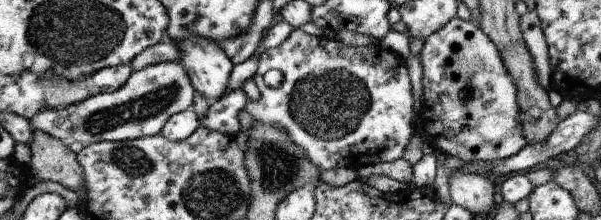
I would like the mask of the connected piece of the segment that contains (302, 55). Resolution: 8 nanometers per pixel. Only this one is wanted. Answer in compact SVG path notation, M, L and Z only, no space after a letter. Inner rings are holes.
M294 29L280 46L270 48L261 54L253 81L260 91L260 98L256 101L249 99L245 110L252 114L253 120L258 120L258 122L268 124L268 126L274 126L274 128L290 134L292 142L298 144L304 154L308 156L308 160L318 166L322 171L342 167L358 170L369 164L394 162L395 160L402 159L402 154L404 154L410 138L414 136L415 126L412 122L414 120L414 96L412 96L412 84L410 83L405 59L399 57L394 52L390 52L390 50L386 50L386 46L382 46L381 44L378 46L374 46L373 43L370 43L368 46L349 46L325 35L317 37L306 34L301 29ZM273 69L279 70L283 77L277 88L267 86L264 82L264 74Z

